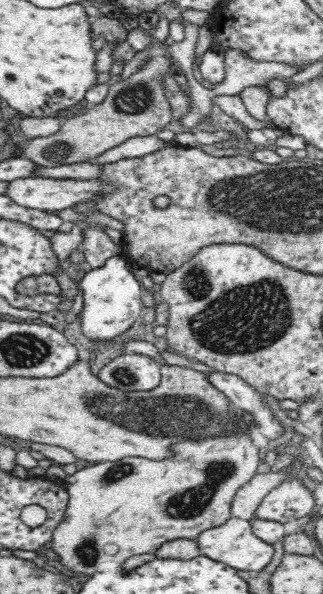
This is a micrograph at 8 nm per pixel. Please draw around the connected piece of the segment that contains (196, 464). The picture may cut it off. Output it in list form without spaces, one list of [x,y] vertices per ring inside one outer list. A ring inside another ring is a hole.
[[[241,435],[238,437],[228,437],[228,439],[201,439],[183,440],[182,443],[176,444],[171,451],[176,451],[174,457],[170,459],[164,459],[164,461],[150,459],[120,459],[116,463],[97,463],[94,466],[86,466],[83,469],[78,470],[73,475],[65,477],[65,486],[69,493],[69,502],[64,514],[64,519],[58,524],[58,527],[54,530],[53,538],[51,539],[51,545],[54,552],[60,555],[60,561],[69,567],[74,572],[92,575],[104,565],[104,563],[123,564],[128,557],[134,555],[142,555],[142,553],[156,553],[158,548],[167,541],[173,539],[194,539],[206,530],[218,527],[223,523],[226,523],[231,518],[231,503],[236,495],[238,489],[240,489],[245,483],[248,483],[253,475],[256,473],[256,467],[258,467],[258,449],[253,445],[252,439],[249,435]]]

